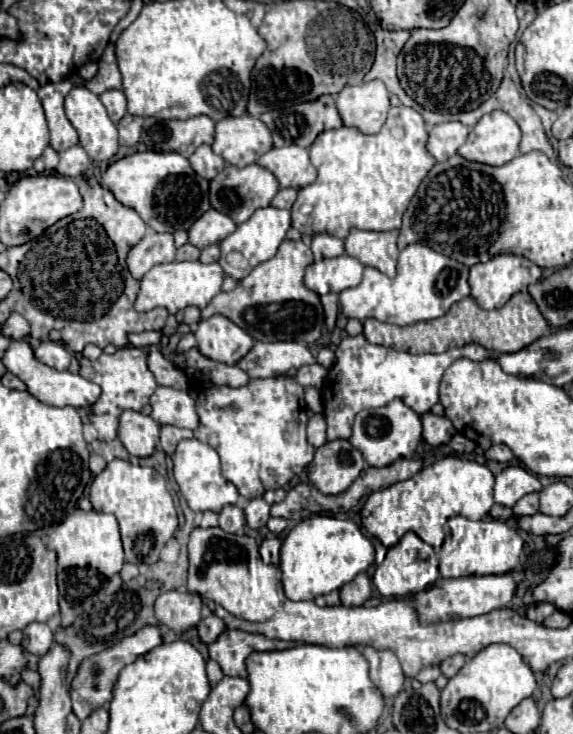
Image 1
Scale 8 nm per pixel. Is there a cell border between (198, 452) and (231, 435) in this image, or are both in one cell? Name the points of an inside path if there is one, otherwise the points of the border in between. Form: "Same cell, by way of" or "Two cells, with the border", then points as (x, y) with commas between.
Two cells, with the border (193, 437), (196, 437), (200, 442), (208, 443), (216, 450), (220, 459), (221, 473), (228, 482), (236, 486), (240, 500)

